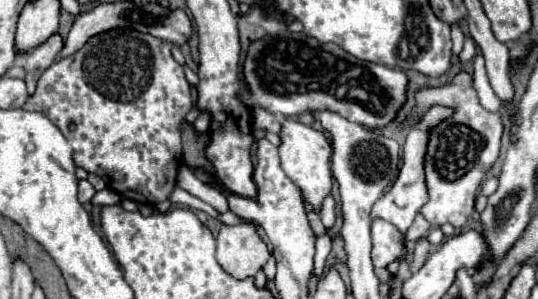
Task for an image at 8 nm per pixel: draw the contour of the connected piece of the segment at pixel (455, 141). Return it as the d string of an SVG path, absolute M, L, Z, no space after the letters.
M461 72L455 76L451 84L443 84L441 88L423 88L417 92L417 108L413 114L425 112L429 106L441 104L455 108L455 114L443 120L429 138L429 148L425 156L425 174L427 174L427 190L429 202L421 208L421 214L431 222L431 226L453 224L455 228L463 228L467 218L473 212L475 196L479 194L481 182L487 170L499 158L501 144L501 116L499 112L487 112L481 108L477 94L471 84L471 76Z

